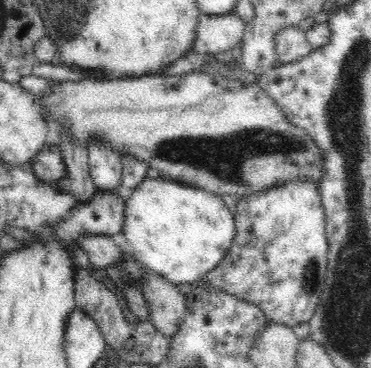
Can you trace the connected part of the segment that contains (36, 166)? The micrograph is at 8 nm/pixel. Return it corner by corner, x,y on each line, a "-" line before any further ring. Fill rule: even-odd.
58,144
43,145
31,159
31,164
36,179
46,185
58,185
64,177
68,178
68,170

